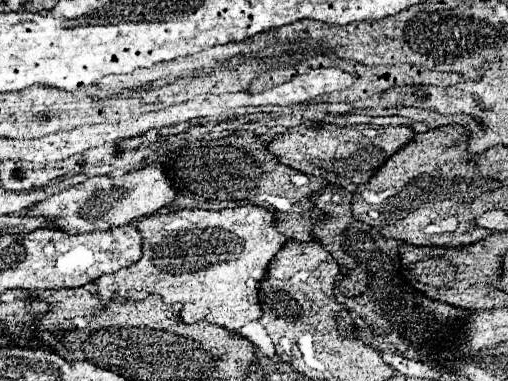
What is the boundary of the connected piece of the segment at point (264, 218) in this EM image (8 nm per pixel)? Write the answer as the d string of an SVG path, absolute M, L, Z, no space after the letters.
M241 206L241 208L227 208L227 210L179 210L179 212L173 212L173 214L153 214L153 216L147 216L147 218L141 218L141 220L135 220L133 222L141 232L143 232L143 258L139 260L139 264L131 264L129 268L123 268L115 274L103 274L97 282L99 286L99 292L97 296L107 300L107 298L131 298L131 300L143 300L145 296L149 294L159 294L163 296L165 304L177 304L181 302L183 304L183 310L181 310L181 318L187 322L187 324L193 324L193 322L209 322L209 324L217 324L217 326L223 326L227 330L239 330L241 326L245 326L247 322L253 322L253 320L259 320L261 318L261 306L259 306L259 286L261 286L261 280L263 276L267 274L269 270L269 264L273 262L273 258L283 250L285 242L287 242L287 236L281 234L275 226L275 220L271 216L271 212L267 212L265 208L261 206Z

